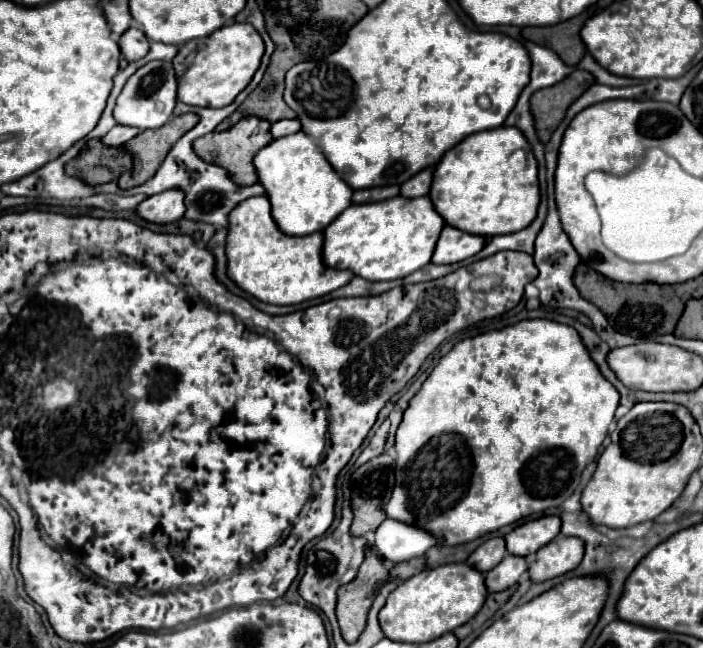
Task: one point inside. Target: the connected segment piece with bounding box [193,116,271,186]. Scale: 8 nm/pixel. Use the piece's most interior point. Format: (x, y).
(234, 149)

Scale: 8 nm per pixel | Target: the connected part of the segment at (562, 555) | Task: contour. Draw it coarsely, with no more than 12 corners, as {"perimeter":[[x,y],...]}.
{"perimeter":[[557,536],[531,556],[531,582],[575,570],[583,560],[579,538]]}

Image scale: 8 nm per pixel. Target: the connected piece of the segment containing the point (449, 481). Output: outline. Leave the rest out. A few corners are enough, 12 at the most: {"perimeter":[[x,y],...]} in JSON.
{"perimeter":[[523,320],[441,358],[387,518],[457,546],[561,506],[619,392]]}

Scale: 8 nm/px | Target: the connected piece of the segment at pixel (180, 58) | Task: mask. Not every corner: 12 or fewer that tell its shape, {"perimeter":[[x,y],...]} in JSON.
{"perimeter":[[229,24],[173,58],[179,100],[221,108],[251,82],[265,44]]}

